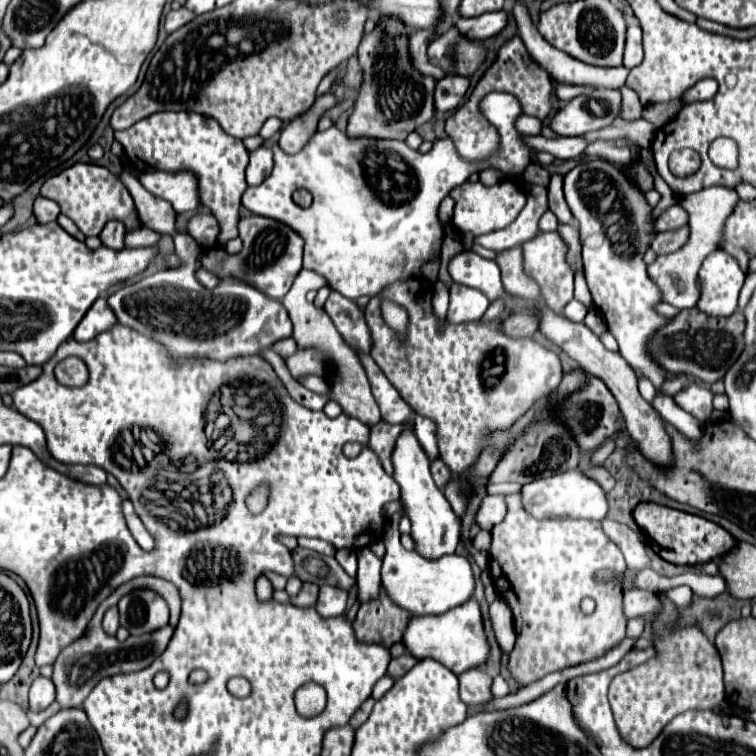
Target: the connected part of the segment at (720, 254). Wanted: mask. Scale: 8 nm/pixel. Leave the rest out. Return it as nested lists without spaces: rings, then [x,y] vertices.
[[[717,249],[707,255],[698,272],[703,283],[697,309],[713,317],[729,317],[737,309],[737,297],[746,274],[731,255]]]

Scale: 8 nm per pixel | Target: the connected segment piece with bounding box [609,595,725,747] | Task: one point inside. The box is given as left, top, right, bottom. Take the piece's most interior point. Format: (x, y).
(686, 674)

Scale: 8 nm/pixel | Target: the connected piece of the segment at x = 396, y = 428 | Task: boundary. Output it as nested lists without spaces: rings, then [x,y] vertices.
[[[379,421],[377,425],[371,427],[369,447],[373,447],[373,451],[379,455],[385,473],[389,473],[391,477],[393,477],[391,455],[393,455],[395,443],[397,443],[397,435],[401,435],[405,429],[407,429],[405,423],[401,423],[401,425],[391,425],[391,423],[387,423],[387,421]]]

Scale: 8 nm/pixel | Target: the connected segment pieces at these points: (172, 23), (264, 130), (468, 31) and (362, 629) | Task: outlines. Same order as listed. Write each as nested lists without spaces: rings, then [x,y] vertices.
[[[181,7],[177,11],[169,11],[167,17],[165,17],[165,31],[167,33],[173,33],[173,31],[177,31],[179,27],[183,27],[185,23],[189,23],[193,19],[195,19],[195,13],[187,11],[185,7]]]
[[[271,117],[271,119],[267,119],[267,121],[263,123],[263,127],[261,127],[259,135],[261,135],[263,139],[269,139],[269,137],[271,137],[275,131],[279,131],[279,129],[281,129],[281,125],[283,125],[283,121],[281,121],[281,119]]]
[[[501,9],[501,11],[493,11],[493,13],[483,13],[479,17],[469,17],[469,19],[463,17],[455,25],[467,37],[487,39],[487,37],[497,35],[507,25],[507,13]]]
[[[381,587],[381,593],[377,599],[367,601],[359,607],[357,617],[353,621],[353,629],[357,639],[369,641],[369,643],[381,643],[385,647],[391,647],[393,643],[403,639],[403,633],[409,625],[411,613],[395,605],[385,589]]]

